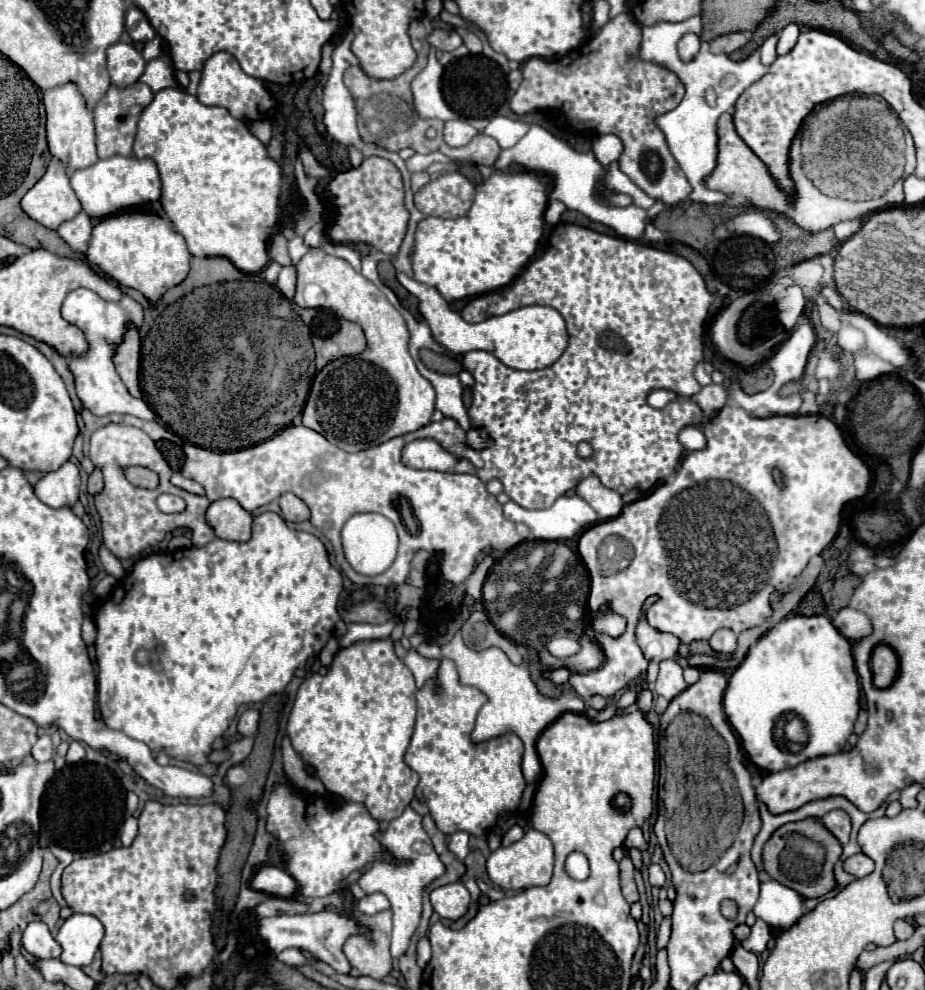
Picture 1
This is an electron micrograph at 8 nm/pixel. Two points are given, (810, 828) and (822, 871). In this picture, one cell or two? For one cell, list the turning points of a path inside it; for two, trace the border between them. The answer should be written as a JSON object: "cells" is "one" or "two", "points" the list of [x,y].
{"cells":"one","points":[[830,851],[825,871]]}

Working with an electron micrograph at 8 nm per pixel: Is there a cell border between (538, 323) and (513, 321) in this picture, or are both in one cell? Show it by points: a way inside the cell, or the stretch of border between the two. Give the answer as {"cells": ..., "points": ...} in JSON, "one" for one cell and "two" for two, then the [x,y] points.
{"cells":"one","points":[[520,322]]}

